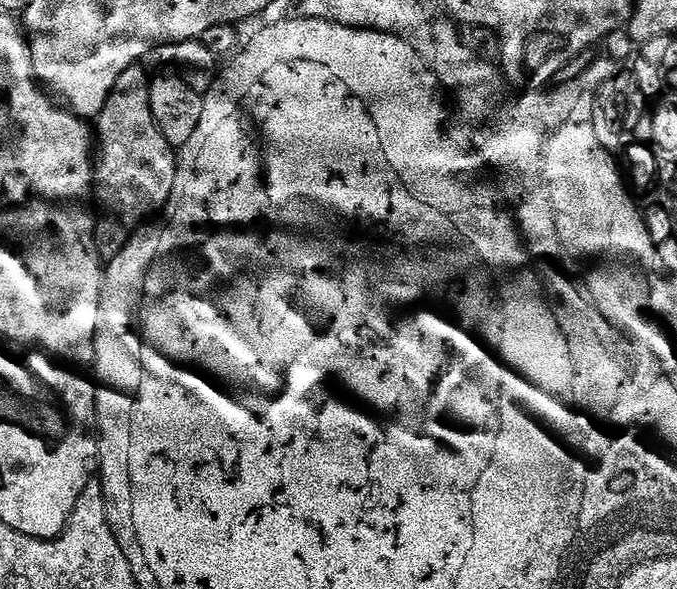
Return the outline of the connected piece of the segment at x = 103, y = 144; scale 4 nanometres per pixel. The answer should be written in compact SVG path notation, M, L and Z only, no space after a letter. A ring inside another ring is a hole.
M140 66L128 68L117 78L112 93L104 104L104 109L94 120L94 136L98 141L98 151L94 156L94 200L104 211L104 216L97 215L96 249L101 261L109 262L127 244L127 240L149 218L155 217L172 197L176 181L176 166L178 163L177 149L158 130L152 121L150 110L149 73L144 73Z

